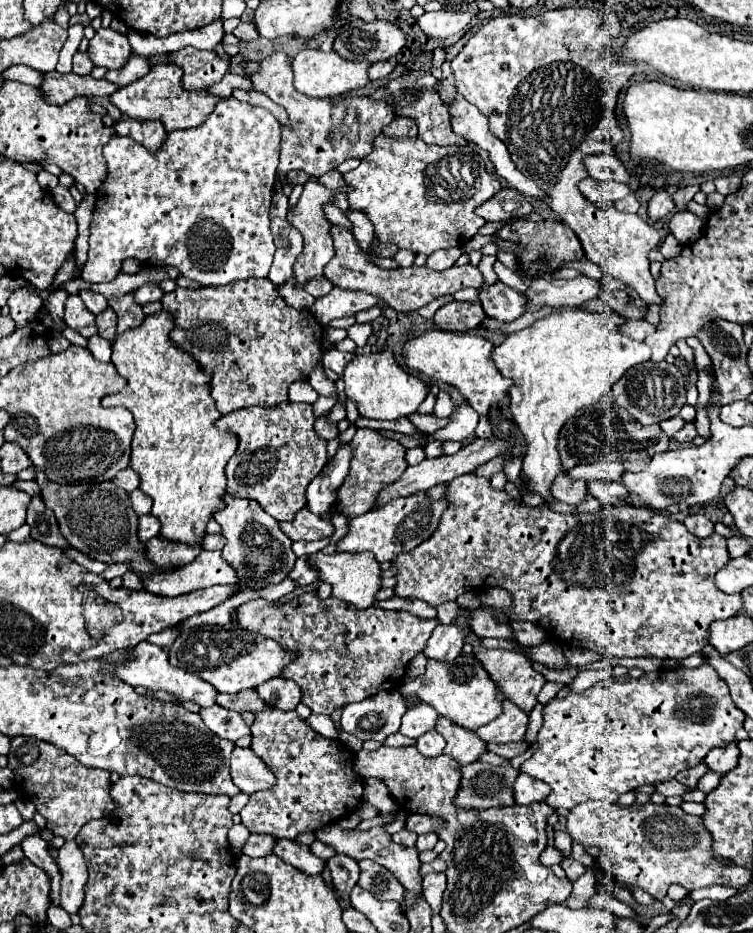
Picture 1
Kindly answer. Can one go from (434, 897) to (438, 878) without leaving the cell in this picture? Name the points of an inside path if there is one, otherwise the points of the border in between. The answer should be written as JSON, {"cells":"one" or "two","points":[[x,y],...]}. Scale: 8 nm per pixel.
{"cells":"one","points":[[438,888]]}

